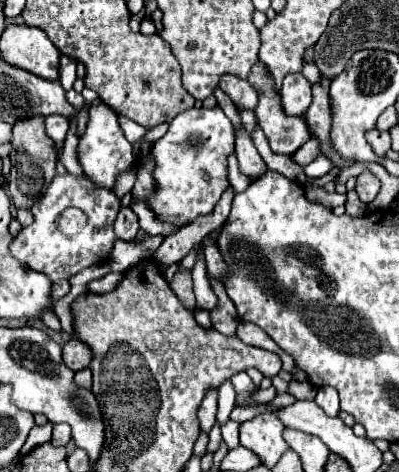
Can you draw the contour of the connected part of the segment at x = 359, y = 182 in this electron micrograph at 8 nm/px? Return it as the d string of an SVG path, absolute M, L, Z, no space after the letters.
M368 169L356 177L356 191L360 199L366 199L366 205L374 201L374 197L378 195L378 189L380 189L380 181Z

